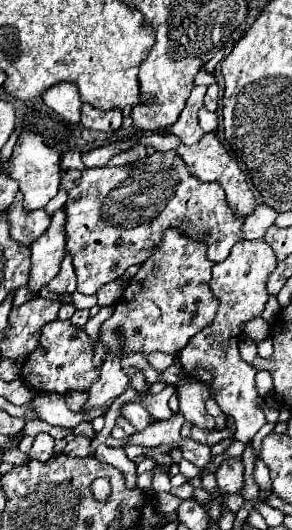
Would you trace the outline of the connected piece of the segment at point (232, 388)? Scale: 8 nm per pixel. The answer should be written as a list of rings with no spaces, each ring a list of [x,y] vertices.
[[[238,241],[228,259],[222,263],[216,263],[212,267],[212,281],[210,291],[218,299],[218,311],[214,321],[198,331],[188,345],[174,355],[174,363],[192,379],[204,383],[214,393],[212,399],[220,405],[220,409],[234,417],[236,421],[236,433],[234,439],[242,443],[250,443],[252,437],[260,431],[260,427],[266,423],[264,409],[258,405],[258,391],[254,385],[256,369],[250,367],[240,357],[240,339],[244,337],[244,325],[256,317],[262,317],[264,305],[268,301],[268,275],[276,269],[276,257],[272,247],[262,241]]]

